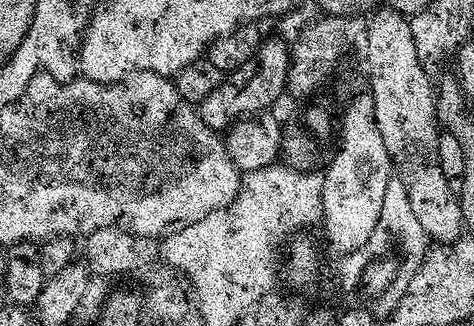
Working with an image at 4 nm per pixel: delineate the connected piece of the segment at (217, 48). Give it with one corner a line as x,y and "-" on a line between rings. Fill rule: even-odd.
251,24
242,32
214,38
211,41
211,45
206,47
205,58
211,61
213,65
216,65
222,72
235,70
238,66
245,65
257,53
255,70
251,76
245,70
235,72
230,77
228,75
198,103
199,115
202,116
208,127
217,132
228,129
231,124
244,116
259,114
270,109
270,105
277,101
280,95
283,96
286,91
290,47
287,42
284,43
277,38
271,38
259,48
259,30
257,27
258,25
-
243,32
244,34
239,34

